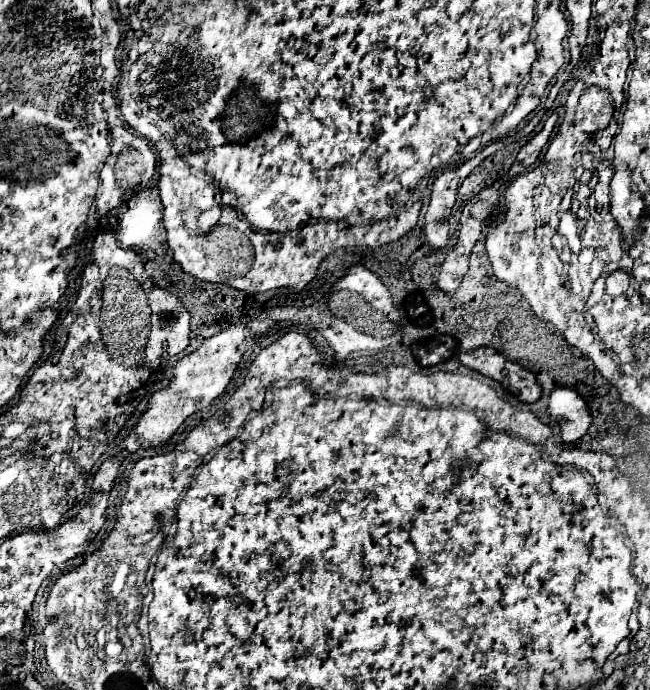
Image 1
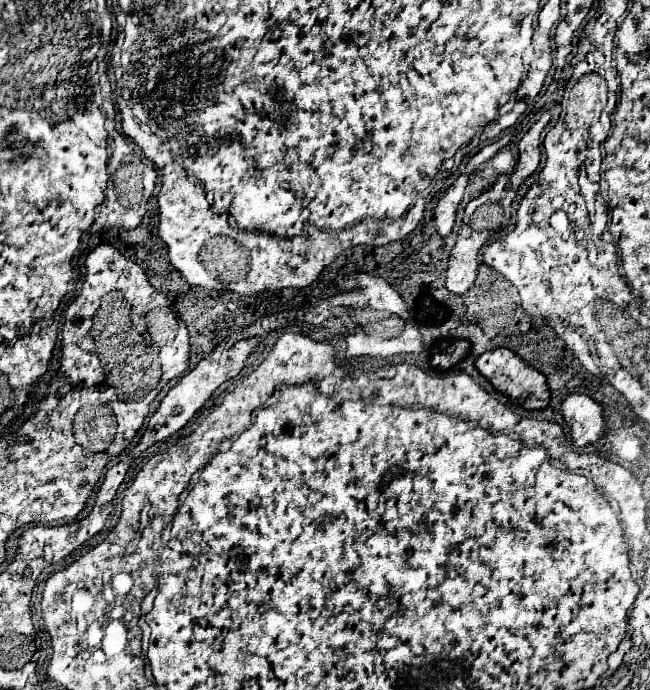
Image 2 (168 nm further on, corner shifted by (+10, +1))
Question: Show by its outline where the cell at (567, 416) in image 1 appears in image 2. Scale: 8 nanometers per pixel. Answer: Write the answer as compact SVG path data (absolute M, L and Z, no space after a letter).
M570 394L562 402L560 412L572 430L572 442L576 446L594 444L606 434L604 408L602 408L602 404L594 402L588 396Z

